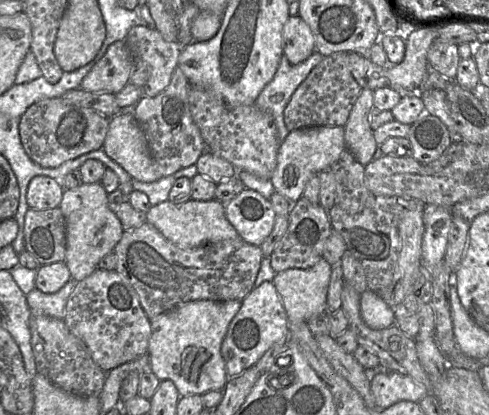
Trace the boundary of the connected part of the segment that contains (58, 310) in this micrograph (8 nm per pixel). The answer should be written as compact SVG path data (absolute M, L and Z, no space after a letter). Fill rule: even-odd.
M69 280L56 293L43 293L34 288L27 295L27 304L32 315L45 315L56 319L64 319L67 301L77 282Z

